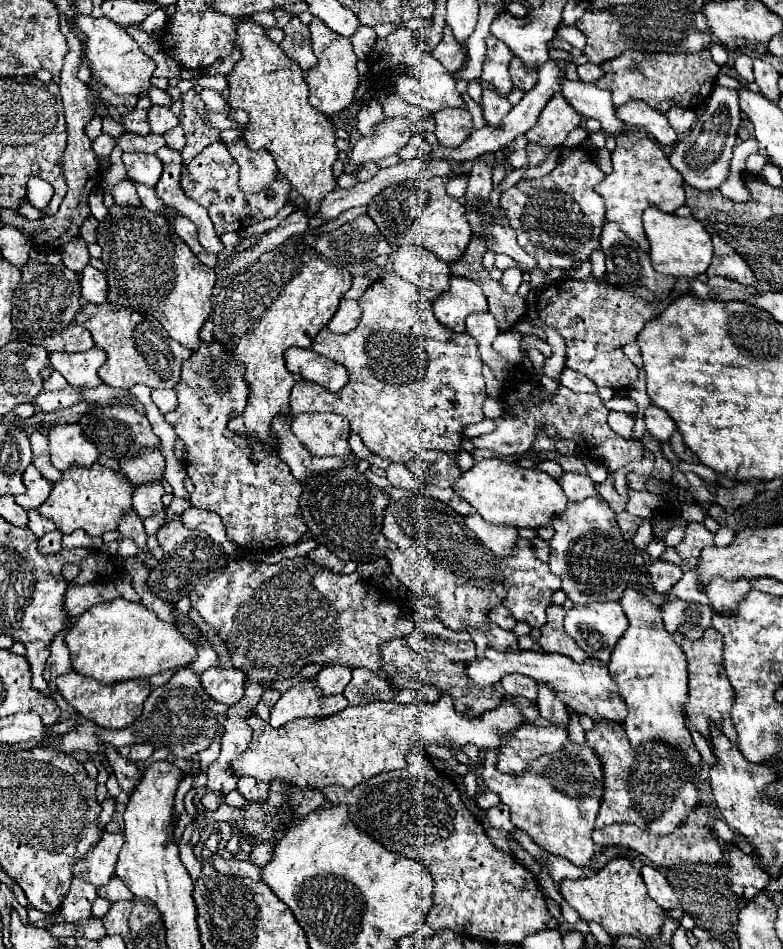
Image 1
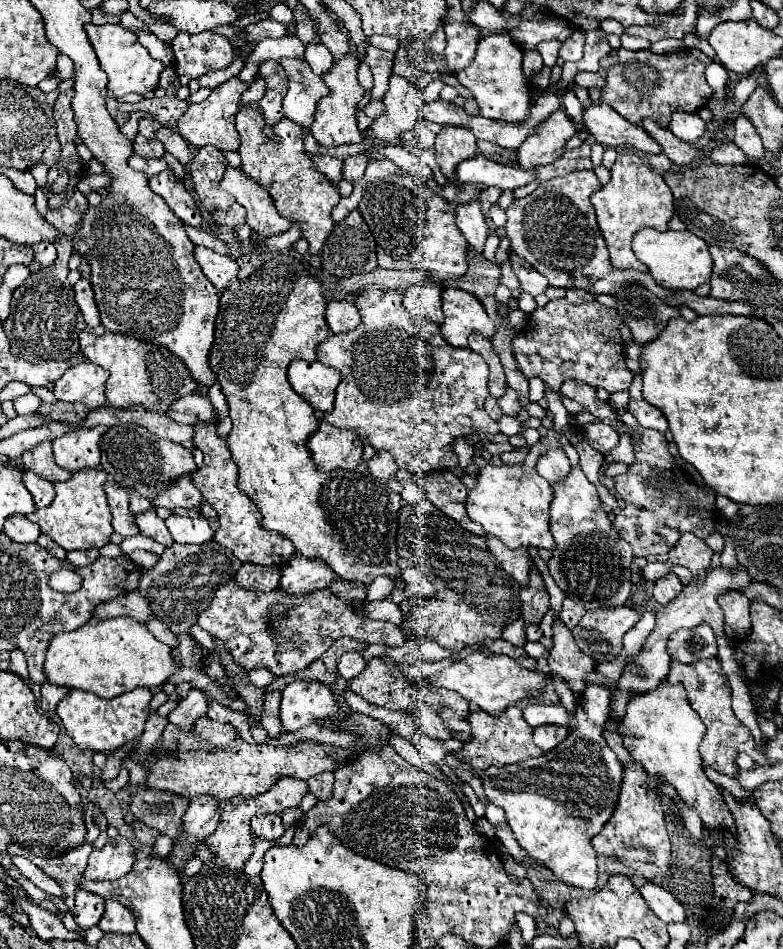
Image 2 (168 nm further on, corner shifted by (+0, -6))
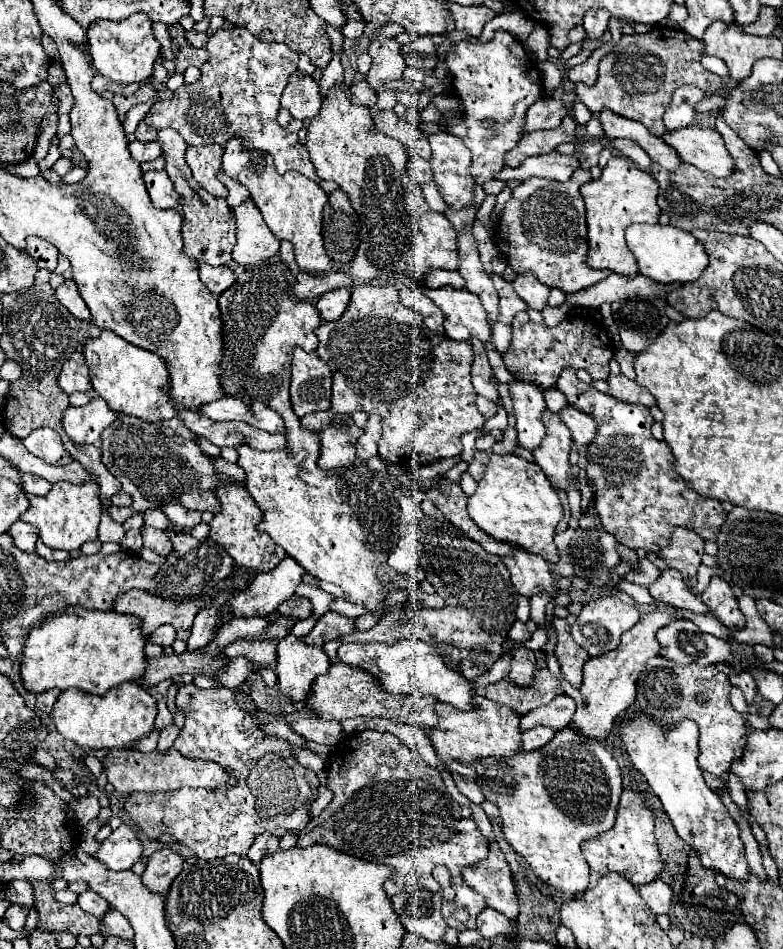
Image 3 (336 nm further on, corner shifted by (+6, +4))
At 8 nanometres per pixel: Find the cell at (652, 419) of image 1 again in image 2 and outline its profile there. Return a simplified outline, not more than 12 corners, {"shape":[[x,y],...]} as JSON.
{"shape":[[630,399],[628,411],[642,427],[662,433],[664,413],[648,401]]}

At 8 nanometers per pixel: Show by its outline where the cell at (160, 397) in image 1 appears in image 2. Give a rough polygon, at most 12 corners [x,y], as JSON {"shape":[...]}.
{"shape":[[190,393],[172,403],[168,417],[194,425],[220,421],[210,399]]}

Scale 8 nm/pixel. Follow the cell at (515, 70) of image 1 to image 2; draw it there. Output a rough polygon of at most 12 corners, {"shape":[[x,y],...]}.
{"shape":[[536,49],[524,51],[524,75],[528,79],[544,67]]}

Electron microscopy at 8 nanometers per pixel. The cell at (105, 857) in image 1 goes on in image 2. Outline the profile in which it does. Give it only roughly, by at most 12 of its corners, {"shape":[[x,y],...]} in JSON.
{"shape":[[126,837],[108,839],[90,853],[84,875],[114,881],[134,865],[134,847]]}

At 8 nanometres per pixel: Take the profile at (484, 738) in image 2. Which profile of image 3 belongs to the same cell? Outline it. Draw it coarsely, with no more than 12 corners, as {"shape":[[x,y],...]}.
{"shape":[[474,697],[476,711],[438,703],[430,741],[442,763],[522,749],[520,715]]}

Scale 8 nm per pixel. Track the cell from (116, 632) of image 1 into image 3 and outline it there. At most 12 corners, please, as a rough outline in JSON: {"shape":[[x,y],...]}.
{"shape":[[66,609],[22,655],[32,693],[140,681],[140,617]]}

